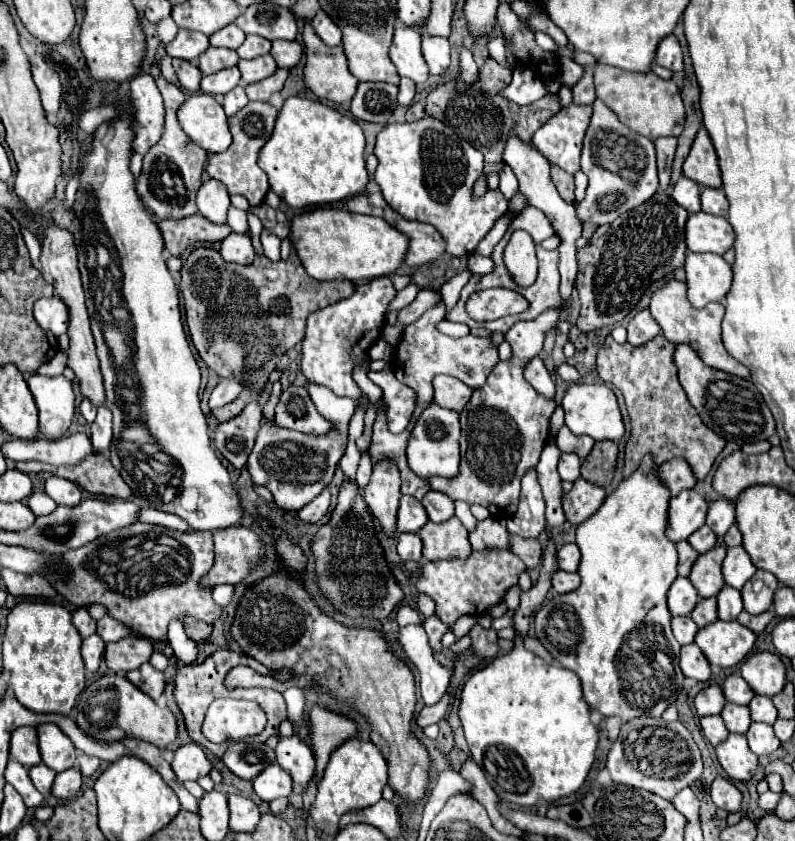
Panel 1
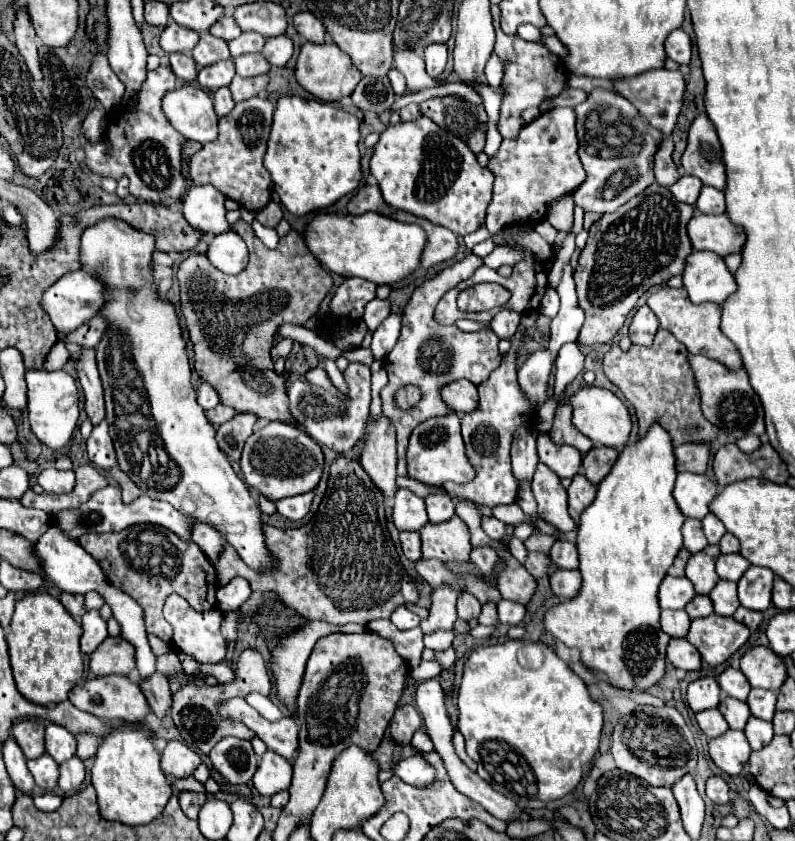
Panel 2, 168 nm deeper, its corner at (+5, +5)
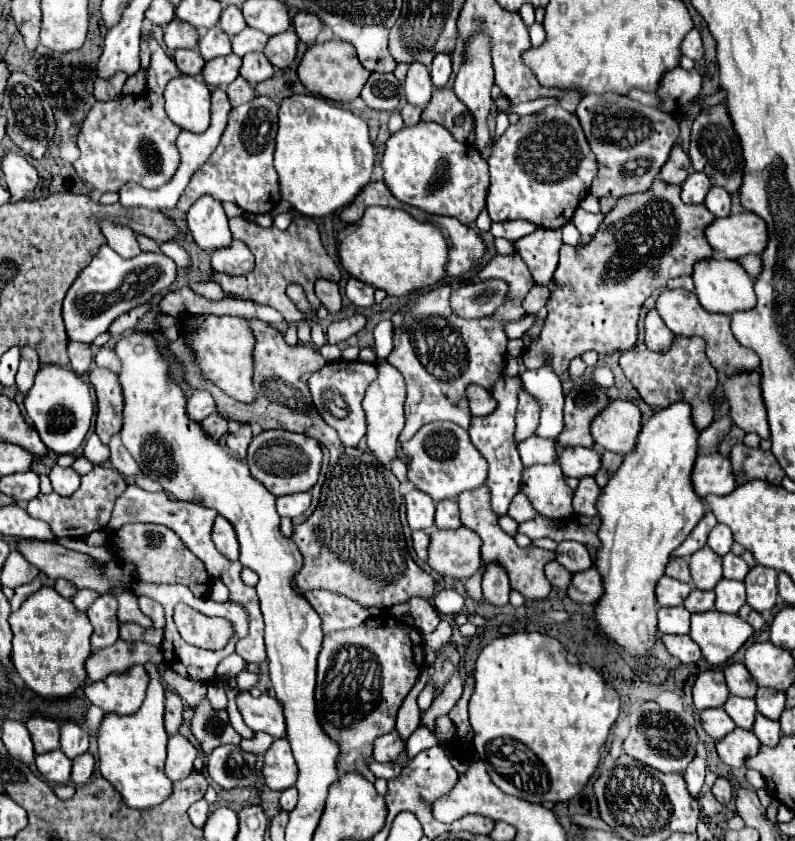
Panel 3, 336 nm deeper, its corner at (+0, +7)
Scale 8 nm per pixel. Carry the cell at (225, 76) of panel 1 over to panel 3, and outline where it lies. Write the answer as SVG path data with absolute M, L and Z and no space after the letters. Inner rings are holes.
M227 54L227 56L219 56L215 60L209 60L205 64L201 76L209 86L225 88L239 76L239 68L241 68L241 58L235 54Z

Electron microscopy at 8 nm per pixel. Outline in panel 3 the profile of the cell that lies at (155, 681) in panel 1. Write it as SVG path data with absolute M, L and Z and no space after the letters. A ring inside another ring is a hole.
M167 690L165 692L165 730L167 734L175 734L179 730L183 722L183 710L185 710L183 700L175 692Z

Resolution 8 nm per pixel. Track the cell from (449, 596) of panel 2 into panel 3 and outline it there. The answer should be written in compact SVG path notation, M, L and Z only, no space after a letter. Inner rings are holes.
M441 620L439 626L431 632L431 634L423 634L423 642L433 648L433 650L439 650L453 634L453 628L451 628L451 622L449 620Z

